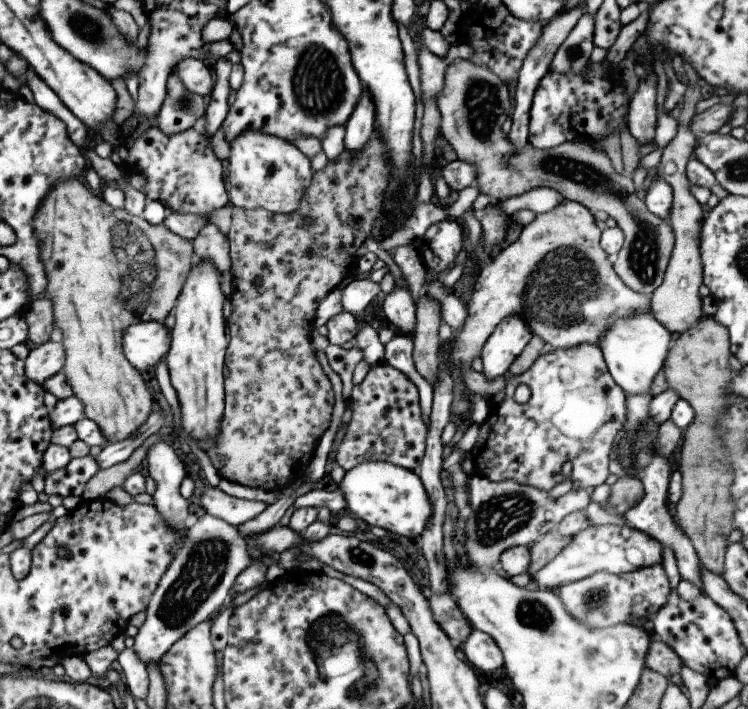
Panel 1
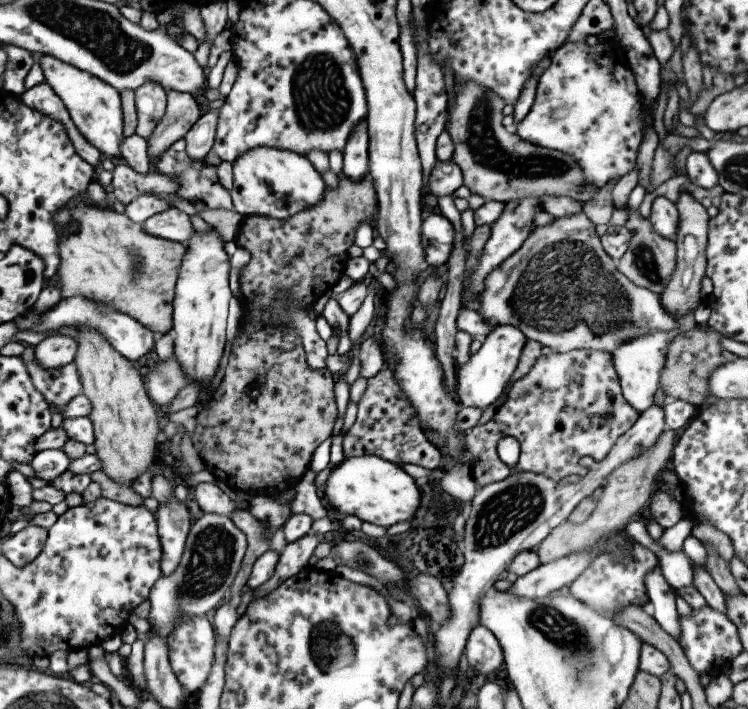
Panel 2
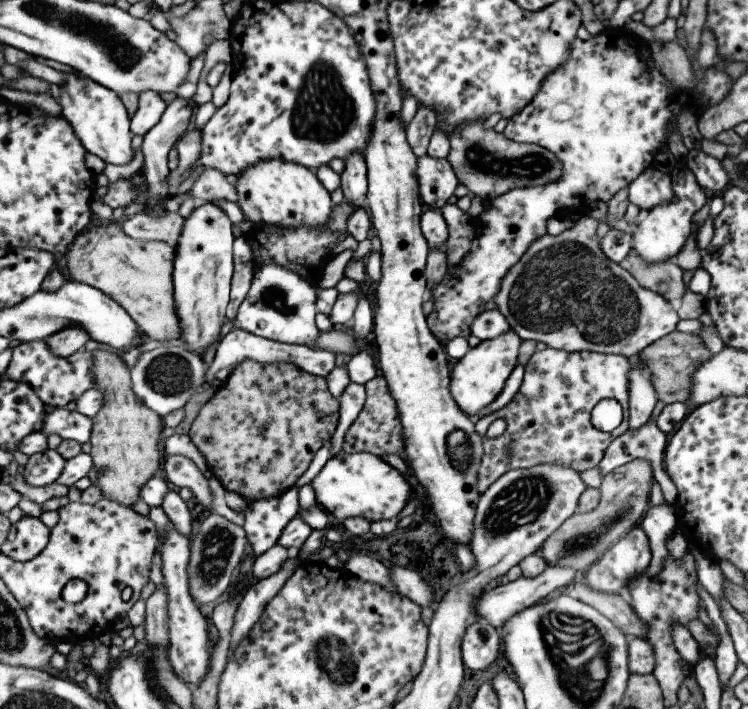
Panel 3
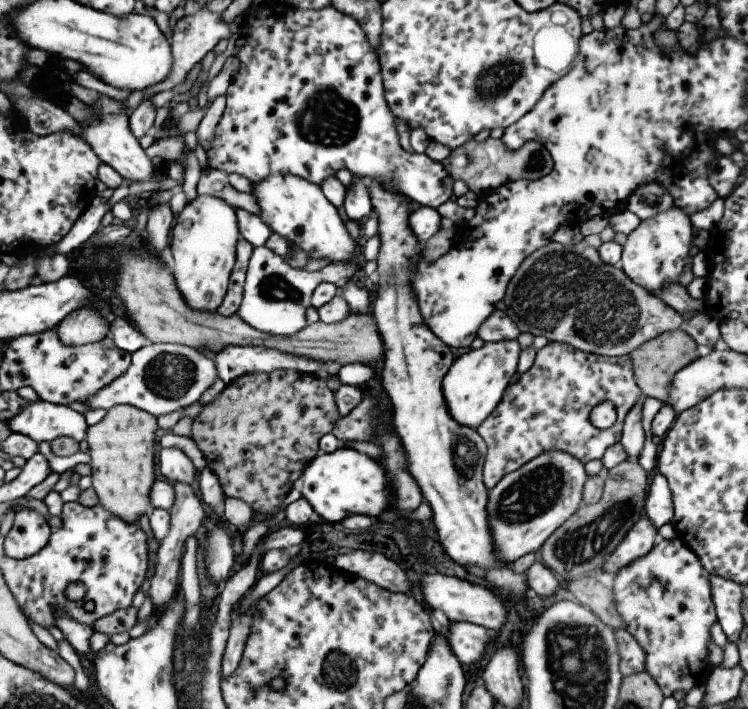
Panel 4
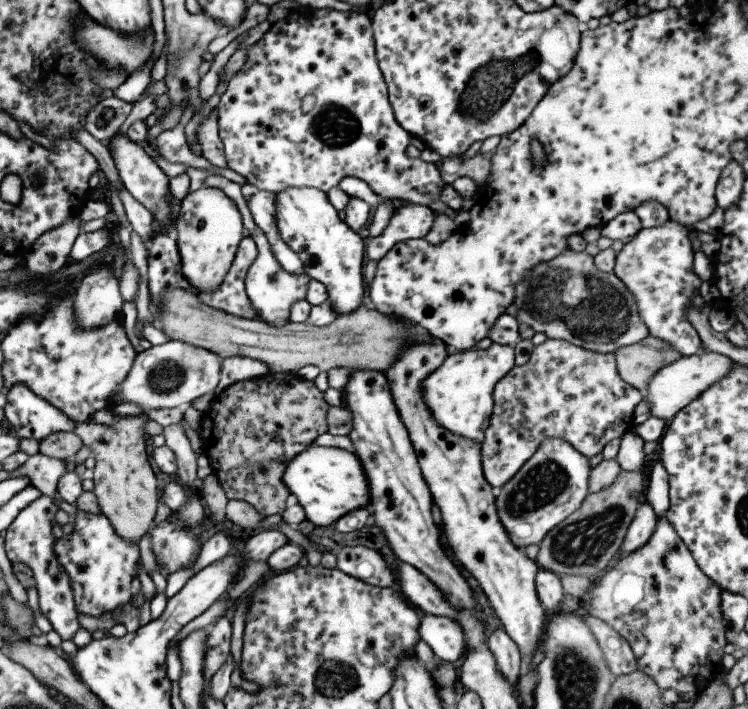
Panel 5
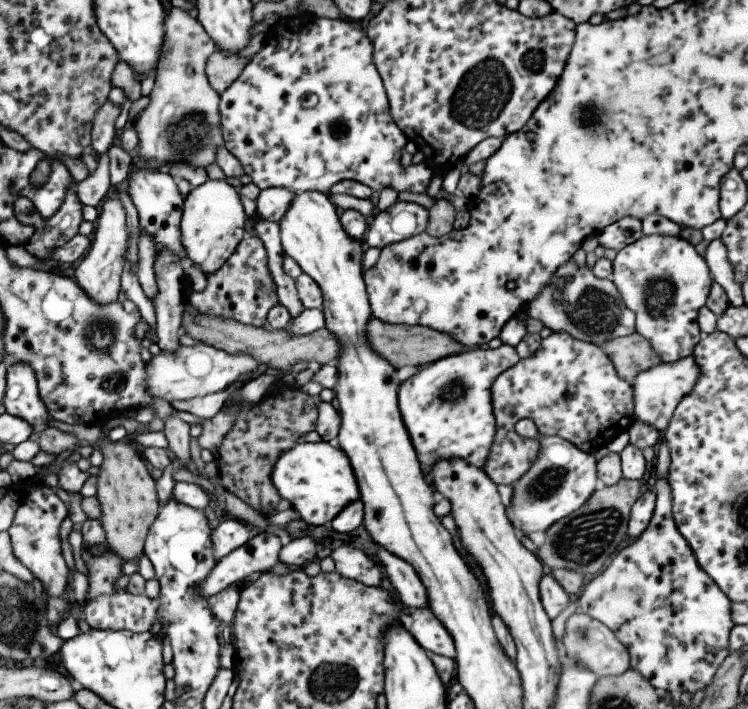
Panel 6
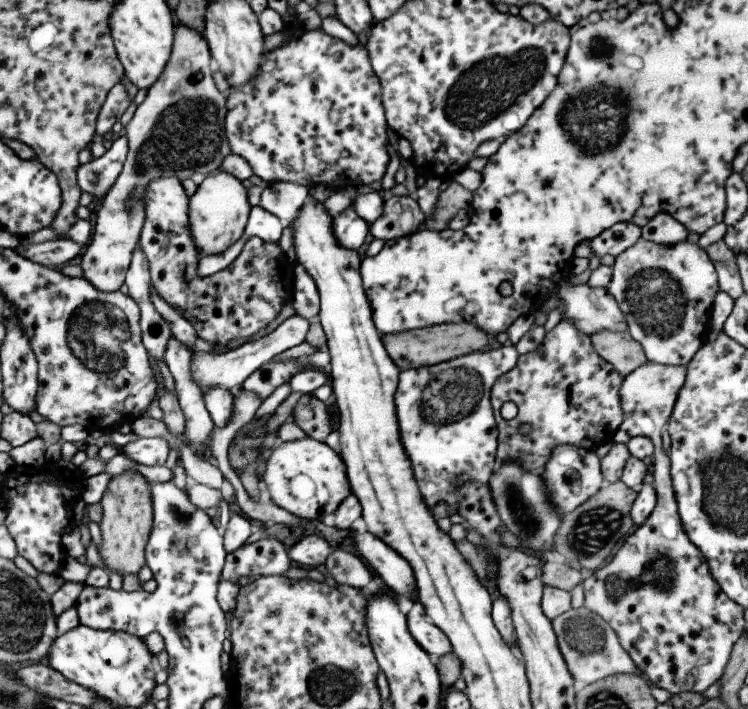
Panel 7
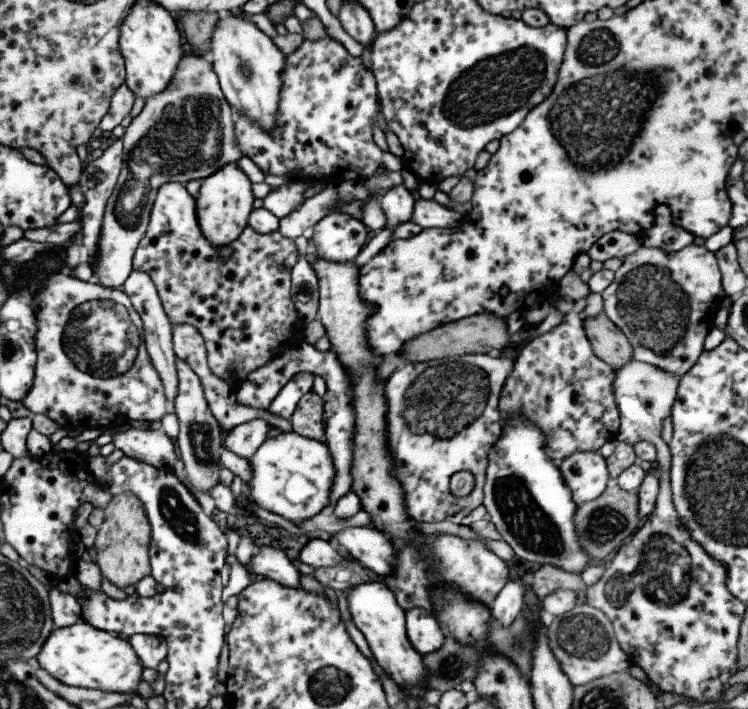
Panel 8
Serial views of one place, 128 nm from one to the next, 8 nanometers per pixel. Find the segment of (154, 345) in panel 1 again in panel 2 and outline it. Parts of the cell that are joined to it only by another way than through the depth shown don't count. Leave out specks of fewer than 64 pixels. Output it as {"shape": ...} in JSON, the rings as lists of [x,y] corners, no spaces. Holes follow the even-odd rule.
{"shape":[[[74,296],[68,299],[61,299],[51,310],[37,315],[34,308],[25,312],[21,317],[14,319],[18,331],[31,330],[35,332],[47,332],[57,330],[62,326],[74,326],[75,328],[87,325],[90,329],[101,333],[106,341],[127,360],[135,362],[141,360],[144,354],[147,354],[153,348],[158,335],[151,332],[151,329],[143,328],[136,320],[129,318],[125,314],[113,311],[109,306],[105,306],[91,299]]]}

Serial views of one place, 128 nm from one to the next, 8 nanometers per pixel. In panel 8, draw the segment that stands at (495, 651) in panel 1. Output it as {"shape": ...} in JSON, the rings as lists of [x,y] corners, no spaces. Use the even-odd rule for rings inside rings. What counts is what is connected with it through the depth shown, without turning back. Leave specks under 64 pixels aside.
{"shape":[[[425,609],[404,611],[404,627],[411,646],[421,656],[435,652],[443,644],[443,630]]]}

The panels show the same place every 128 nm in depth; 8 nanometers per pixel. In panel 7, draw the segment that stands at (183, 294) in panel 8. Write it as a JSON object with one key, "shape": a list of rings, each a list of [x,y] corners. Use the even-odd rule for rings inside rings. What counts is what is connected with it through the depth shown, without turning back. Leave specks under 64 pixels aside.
{"shape":[[[175,176],[157,177],[146,184],[144,190],[144,219],[138,243],[148,262],[150,284],[164,301],[172,306],[195,329],[196,336],[225,346],[232,338],[245,338],[264,328],[279,314],[281,307],[289,302],[291,294],[292,264],[282,254],[277,244],[248,238],[237,257],[222,270],[200,278],[195,276],[195,267],[201,254],[195,250],[188,228],[188,197]]]}

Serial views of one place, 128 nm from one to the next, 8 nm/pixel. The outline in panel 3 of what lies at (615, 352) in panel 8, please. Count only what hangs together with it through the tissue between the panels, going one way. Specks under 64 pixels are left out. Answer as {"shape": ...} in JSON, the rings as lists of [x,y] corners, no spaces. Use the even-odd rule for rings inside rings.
{"shape":[[[673,330],[641,350],[637,360],[647,365],[656,397],[663,404],[668,405],[674,402],[687,404],[690,400],[692,374],[711,357],[712,354],[698,334]]]}

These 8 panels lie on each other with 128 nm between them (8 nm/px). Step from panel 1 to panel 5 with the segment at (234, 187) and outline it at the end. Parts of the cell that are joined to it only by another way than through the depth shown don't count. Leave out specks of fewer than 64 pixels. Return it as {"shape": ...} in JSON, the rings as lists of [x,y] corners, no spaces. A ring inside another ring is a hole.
{"shape":[[[289,187],[274,194],[273,206],[281,240],[299,257],[304,273],[323,284],[338,316],[359,307],[366,287],[362,274],[365,242],[343,222],[326,193],[313,187]]]}

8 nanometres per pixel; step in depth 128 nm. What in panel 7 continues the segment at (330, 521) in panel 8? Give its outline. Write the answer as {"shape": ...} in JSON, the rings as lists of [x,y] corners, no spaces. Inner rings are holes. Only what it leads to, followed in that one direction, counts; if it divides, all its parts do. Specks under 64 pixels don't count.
{"shape":[[[240,389],[239,392],[233,395],[231,399],[231,416],[227,418],[227,422],[221,427],[216,428],[214,427],[213,430],[210,432],[209,436],[207,437],[207,448],[210,449],[210,455],[214,457],[217,461],[217,469],[221,471],[221,475],[224,479],[226,479],[233,488],[233,492],[235,493],[235,503],[238,505],[241,512],[243,512],[246,517],[253,522],[255,525],[263,524],[268,520],[271,520],[273,523],[282,523],[288,525],[299,525],[305,524],[307,521],[305,518],[297,518],[293,516],[293,514],[289,514],[287,510],[283,510],[283,508],[277,506],[269,499],[262,499],[261,501],[252,501],[248,494],[245,492],[242,484],[239,480],[238,475],[235,471],[229,466],[227,460],[227,448],[231,439],[236,435],[236,432],[246,425],[256,414],[256,410],[261,404],[261,398],[257,396],[251,390]]]}

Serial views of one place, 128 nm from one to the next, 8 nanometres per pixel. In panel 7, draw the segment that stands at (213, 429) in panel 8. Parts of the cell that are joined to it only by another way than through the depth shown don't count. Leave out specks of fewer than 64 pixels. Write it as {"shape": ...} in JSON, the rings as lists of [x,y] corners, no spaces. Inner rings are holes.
{"shape":[[[170,334],[162,360],[171,373],[176,399],[186,420],[184,434],[187,437],[185,440],[196,450],[199,446],[206,446],[207,437],[215,426],[205,408],[201,389],[190,377],[189,365],[192,353]]]}

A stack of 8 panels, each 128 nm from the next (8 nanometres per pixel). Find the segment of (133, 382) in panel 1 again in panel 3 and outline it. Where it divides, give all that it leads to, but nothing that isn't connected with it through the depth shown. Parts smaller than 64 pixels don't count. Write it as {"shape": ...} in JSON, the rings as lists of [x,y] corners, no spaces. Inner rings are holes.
{"shape":[[[123,218],[119,220],[92,220],[83,231],[75,235],[68,244],[65,252],[65,268],[69,280],[83,283],[97,289],[111,297],[122,309],[126,309],[127,316],[138,325],[138,332],[143,338],[158,340],[162,343],[178,343],[180,330],[178,318],[174,313],[172,291],[172,264],[174,259],[174,245],[163,241],[138,241],[127,236],[121,228]],[[95,348],[90,353],[94,357],[93,389],[102,393],[102,405],[92,416],[88,440],[91,445],[89,454],[92,466],[98,476],[95,483],[101,494],[107,494],[108,499],[131,507],[143,483],[159,470],[157,442],[163,428],[162,422],[153,409],[133,394],[129,368],[120,356],[101,348]]]}

